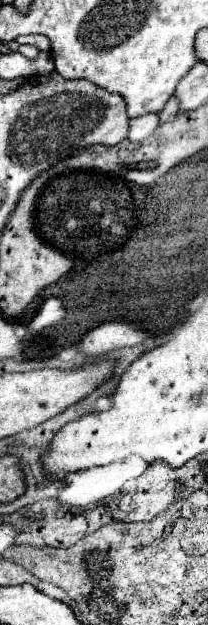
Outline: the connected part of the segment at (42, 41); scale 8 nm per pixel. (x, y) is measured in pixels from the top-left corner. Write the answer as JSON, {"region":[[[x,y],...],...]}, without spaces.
{"region":[[[21,35],[17,37],[17,43],[29,43],[35,45],[39,51],[49,51],[49,39],[45,35]]]}

